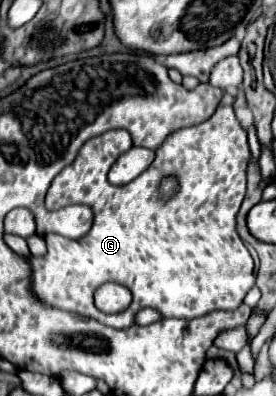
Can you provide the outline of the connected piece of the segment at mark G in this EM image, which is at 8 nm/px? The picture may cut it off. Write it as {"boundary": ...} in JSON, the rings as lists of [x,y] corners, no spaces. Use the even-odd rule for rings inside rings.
{"boundary":[[[221,106],[209,120],[177,130],[155,152],[153,164],[143,174],[139,174],[139,178],[125,186],[113,186],[107,180],[107,172],[111,164],[129,148],[131,136],[127,130],[111,130],[107,134],[95,136],[85,142],[75,162],[61,170],[59,176],[55,176],[45,198],[47,210],[59,210],[69,204],[87,204],[93,208],[95,226],[79,240],[69,240],[59,234],[45,236],[47,254],[29,260],[31,292],[35,292],[35,298],[47,306],[99,320],[111,328],[131,326],[135,312],[141,308],[153,308],[161,312],[163,318],[183,320],[199,318],[213,310],[235,310],[243,302],[245,294],[255,286],[255,274],[253,258],[235,230],[235,214],[245,196],[245,168],[251,152],[247,144],[247,132],[235,118],[233,106]],[[165,174],[175,174],[181,184],[177,196],[173,196],[169,202],[159,198],[159,180]],[[105,282],[117,282],[129,288],[133,300],[125,310],[117,314],[105,314],[97,310],[93,294]]]}

